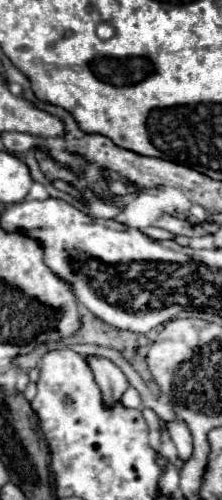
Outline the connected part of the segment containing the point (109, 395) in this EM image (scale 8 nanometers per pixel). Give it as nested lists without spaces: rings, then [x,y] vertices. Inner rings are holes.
[[[87,356],[87,364],[91,366],[91,370],[95,374],[95,382],[99,384],[99,388],[103,392],[103,400],[107,404],[117,402],[129,386],[125,374],[113,362],[109,362],[107,358]]]

